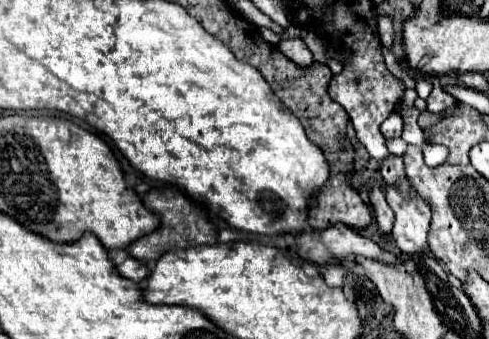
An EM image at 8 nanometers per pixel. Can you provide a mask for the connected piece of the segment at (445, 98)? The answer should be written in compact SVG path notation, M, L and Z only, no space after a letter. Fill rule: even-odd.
M431 76L431 82L433 89L427 98L429 112L443 112L447 108L453 108L457 104L457 100L441 88L439 76Z

